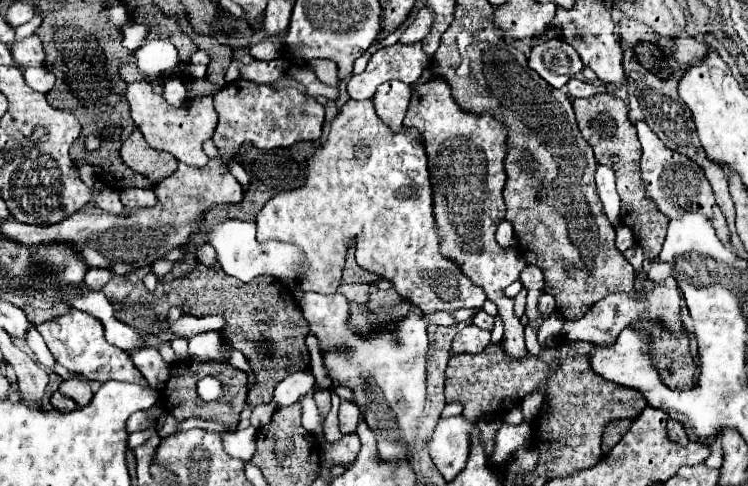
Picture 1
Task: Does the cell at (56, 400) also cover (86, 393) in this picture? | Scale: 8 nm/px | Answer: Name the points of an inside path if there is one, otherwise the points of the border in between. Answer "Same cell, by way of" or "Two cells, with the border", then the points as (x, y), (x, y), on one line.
Two cells, with the border (58, 391), (59, 393), (62, 393), (64, 396), (73, 399), (73, 401), (75, 401), (75, 403), (77, 403), (78, 406)

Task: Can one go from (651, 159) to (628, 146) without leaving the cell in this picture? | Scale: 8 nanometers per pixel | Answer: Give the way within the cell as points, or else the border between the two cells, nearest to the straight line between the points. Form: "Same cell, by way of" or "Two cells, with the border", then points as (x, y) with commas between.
Two cells, with the border (639, 139), (642, 147), (640, 176), (645, 193), (648, 198), (651, 198), (651, 201), (657, 204), (659, 211), (670, 218)

